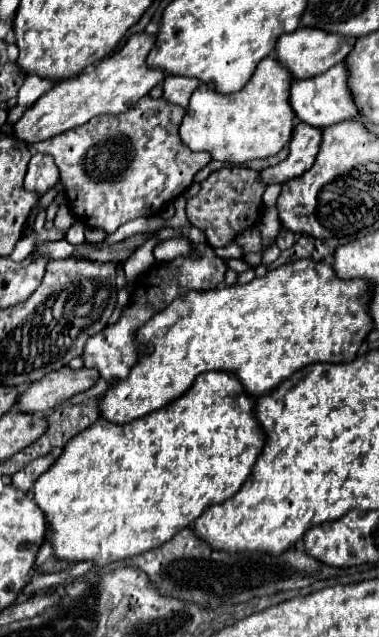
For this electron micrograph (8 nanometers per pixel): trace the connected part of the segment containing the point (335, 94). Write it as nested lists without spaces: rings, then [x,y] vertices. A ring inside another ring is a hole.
[[[339,62],[337,66],[333,66],[325,74],[319,74],[309,80],[295,80],[291,84],[291,106],[297,114],[297,118],[301,122],[307,122],[317,128],[325,128],[325,126],[355,118],[359,114],[359,110],[353,102],[353,94],[349,90],[349,86],[347,86],[347,74],[349,74],[347,64]]]

